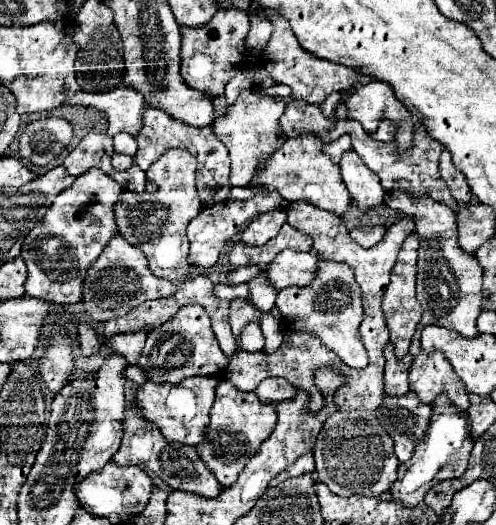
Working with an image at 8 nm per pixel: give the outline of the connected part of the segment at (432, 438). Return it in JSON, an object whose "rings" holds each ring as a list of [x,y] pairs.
{"rings":[[[438,396],[436,402],[432,404],[432,418],[430,418],[430,426],[426,430],[426,436],[414,448],[410,462],[404,462],[398,466],[398,478],[396,478],[394,486],[390,486],[392,500],[416,506],[418,502],[424,500],[426,490],[430,490],[440,480],[462,476],[468,466],[472,444],[474,444],[474,440],[470,438],[466,412],[452,406],[452,402],[446,396]]]}

